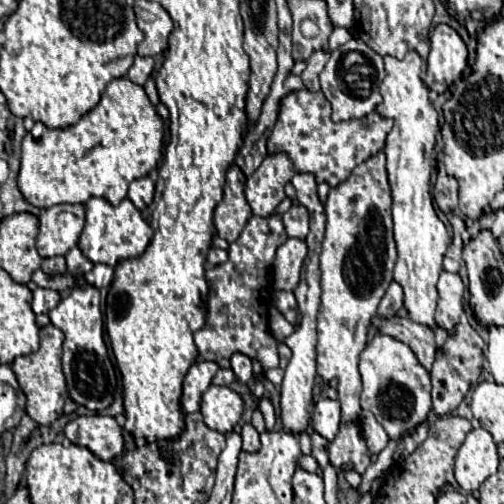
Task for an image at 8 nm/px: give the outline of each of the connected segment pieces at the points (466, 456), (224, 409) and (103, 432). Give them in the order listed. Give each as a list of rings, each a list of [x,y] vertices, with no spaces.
[[[471,429],[467,439],[455,457],[455,479],[459,487],[467,493],[479,489],[479,485],[497,473],[497,445],[489,431]]]
[[[211,385],[201,399],[201,415],[209,429],[219,433],[229,433],[237,425],[243,413],[243,401],[239,393],[229,387]]]
[[[83,415],[67,423],[65,437],[89,449],[101,461],[115,461],[123,453],[123,429],[113,417]]]

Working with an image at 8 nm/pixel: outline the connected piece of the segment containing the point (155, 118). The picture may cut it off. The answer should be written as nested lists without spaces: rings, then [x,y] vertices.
[[[127,77],[113,79],[101,95],[97,107],[81,117],[81,121],[67,129],[47,129],[43,123],[35,127],[23,139],[19,191],[23,199],[39,209],[49,209],[61,203],[85,203],[91,195],[103,197],[111,205],[119,205],[127,197],[127,187],[133,179],[145,177],[157,167],[163,149],[163,119],[155,113],[141,85],[133,85]]]

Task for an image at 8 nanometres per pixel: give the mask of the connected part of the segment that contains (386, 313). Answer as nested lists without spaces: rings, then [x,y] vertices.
[[[393,281],[385,293],[385,297],[381,299],[379,303],[379,309],[377,309],[377,317],[381,319],[391,319],[395,317],[395,313],[401,309],[401,287]]]

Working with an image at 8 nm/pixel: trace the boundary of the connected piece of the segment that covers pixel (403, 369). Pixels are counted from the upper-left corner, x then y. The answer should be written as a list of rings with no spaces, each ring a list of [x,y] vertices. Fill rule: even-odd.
[[[377,333],[369,343],[367,349],[361,353],[359,373],[363,381],[361,391],[361,409],[371,411],[375,419],[383,425],[389,439],[399,441],[403,439],[413,427],[427,421],[431,411],[431,381],[429,373],[421,367],[417,357],[413,357],[413,351],[407,345],[401,345],[401,341]]]

